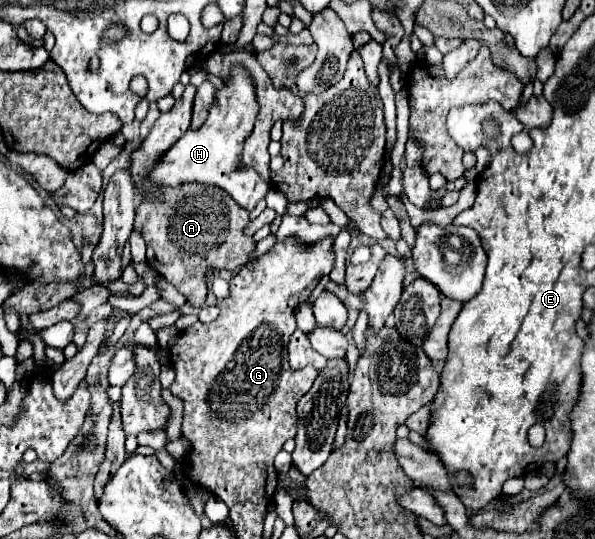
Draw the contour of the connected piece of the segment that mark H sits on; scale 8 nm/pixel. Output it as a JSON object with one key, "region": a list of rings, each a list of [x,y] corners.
{"region":[[[242,64],[230,68],[230,78],[224,80],[224,88],[216,90],[214,104],[208,110],[206,122],[198,130],[188,130],[154,166],[148,180],[154,184],[152,194],[158,194],[162,186],[178,186],[184,182],[202,182],[224,188],[242,208],[254,210],[254,206],[268,194],[272,188],[266,180],[254,172],[254,168],[242,166],[242,144],[250,136],[258,114],[258,102],[254,92],[254,80]]]}

